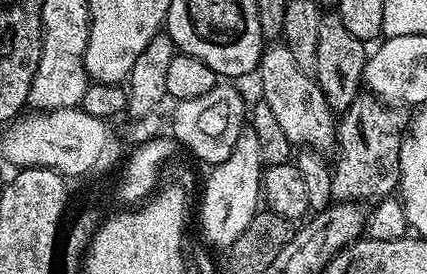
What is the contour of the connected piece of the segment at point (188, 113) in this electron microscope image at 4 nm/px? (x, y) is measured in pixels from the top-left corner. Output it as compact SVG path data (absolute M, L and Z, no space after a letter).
M217 83L206 95L198 95L198 99L186 99L175 106L172 113L171 136L175 137L179 144L189 149L200 161L205 161L208 167L215 167L230 159L230 151L238 139L238 135L246 128L246 105L244 109L244 97L235 89L232 83Z

